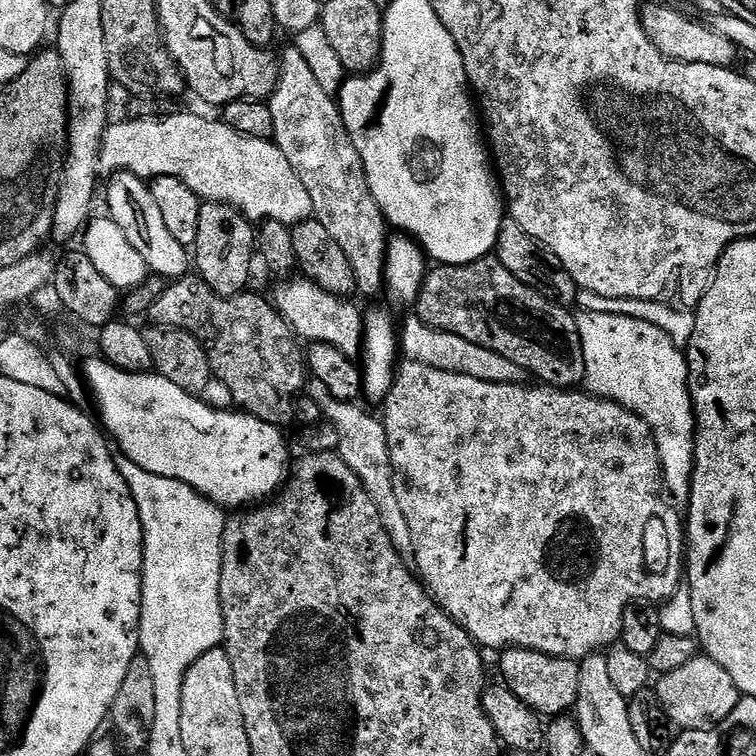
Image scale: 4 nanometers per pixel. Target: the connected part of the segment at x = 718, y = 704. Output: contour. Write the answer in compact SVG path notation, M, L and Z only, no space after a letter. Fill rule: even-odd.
M697 654L678 670L663 673L657 680L660 681L654 684L656 696L669 721L680 730L711 728L714 724L721 724L726 714L730 714L730 710L734 710L742 699L734 678L730 678L730 674L726 674L718 662L703 654Z

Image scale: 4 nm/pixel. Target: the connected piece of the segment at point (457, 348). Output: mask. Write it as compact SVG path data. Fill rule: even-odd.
M412 314L398 332L398 344L409 361L413 364L434 366L438 370L450 370L454 374L470 374L474 378L482 378L495 384L514 384L521 379L522 370L510 358L502 358L502 354L494 354L494 350L486 350L486 346L478 346L474 342L466 342L466 338L458 338L458 334L450 334L446 330L432 328L419 315Z

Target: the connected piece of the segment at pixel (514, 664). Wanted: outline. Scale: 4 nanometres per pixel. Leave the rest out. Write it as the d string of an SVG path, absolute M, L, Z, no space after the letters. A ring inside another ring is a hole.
M509 646L499 653L500 672L502 682L526 706L540 713L544 718L555 718L561 714L568 714L576 707L579 698L579 672L580 664L574 660L567 660L561 656L542 654L533 648L517 648Z

